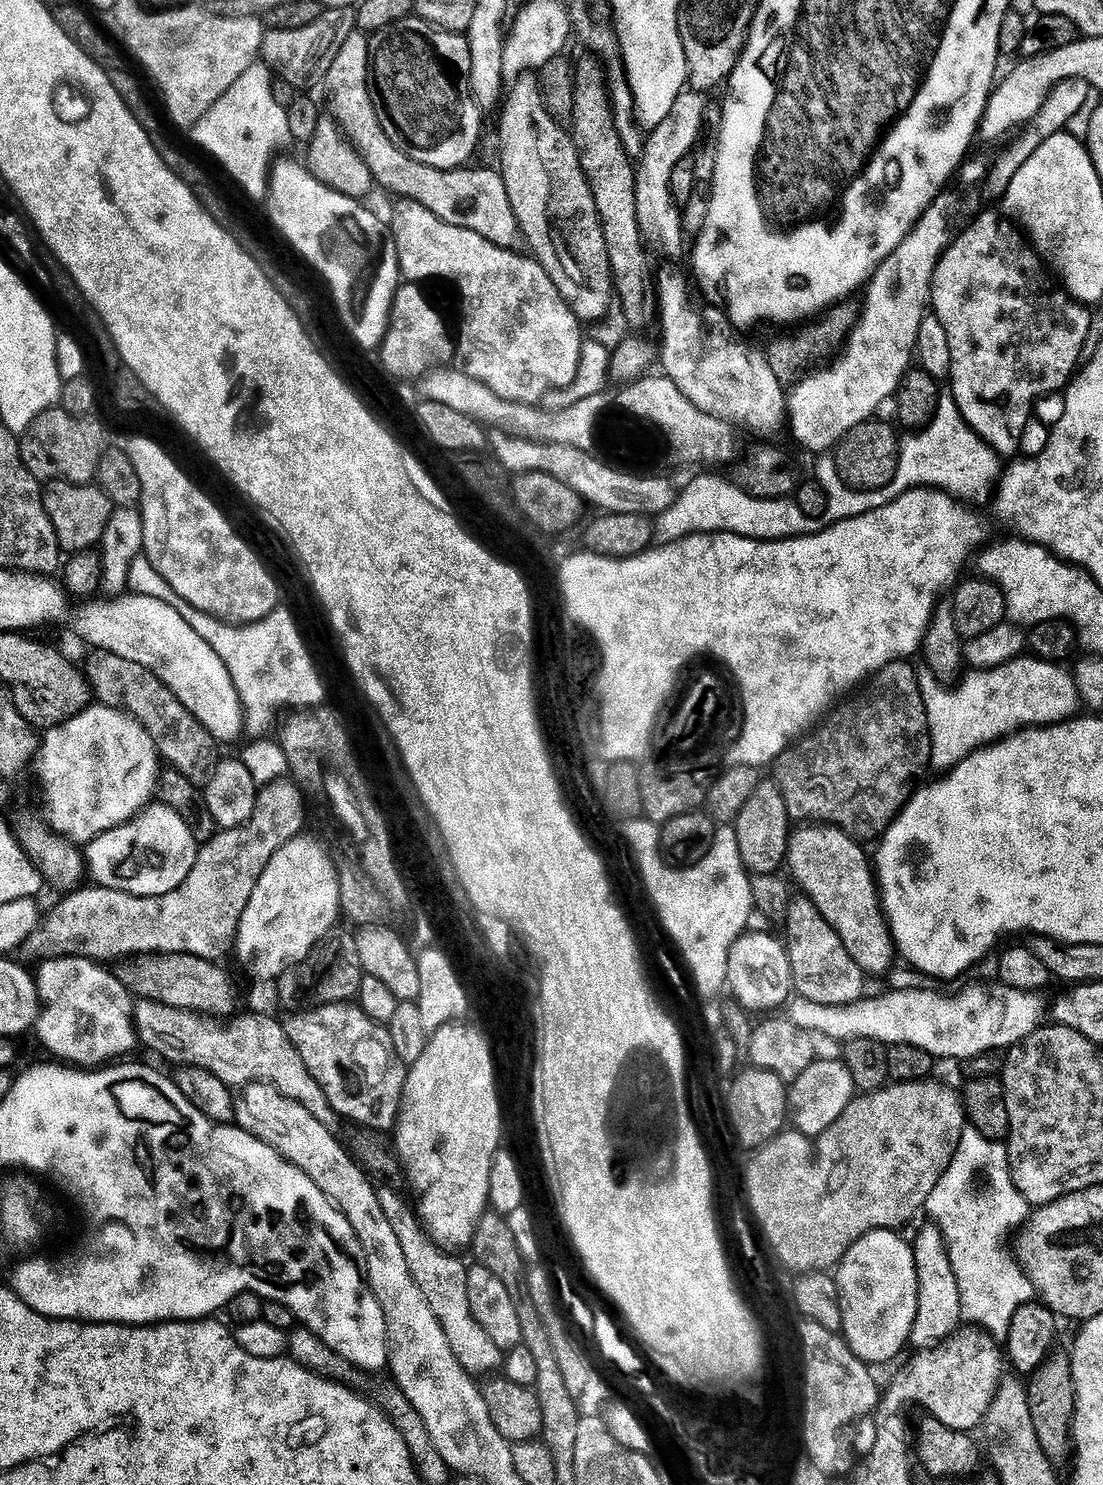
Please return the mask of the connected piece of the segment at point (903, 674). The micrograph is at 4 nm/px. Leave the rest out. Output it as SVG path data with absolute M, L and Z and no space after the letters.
M896 660L894 663L886 665L883 670L871 677L870 683L863 689L863 691L865 690L864 697L857 704L841 703L815 731L805 735L799 742L793 743L777 758L774 765L774 771L776 771L774 782L780 788L782 798L786 802L789 821L804 820L800 822L811 822L816 826L840 828L846 835L857 842L865 842L864 840L879 841L884 833L888 831L891 824L896 821L897 816L904 809L904 805L908 803L913 795L912 780L918 779L920 771L932 764L932 731L928 729L928 711L920 689L920 672L917 669L912 669L910 665L911 663L908 660Z

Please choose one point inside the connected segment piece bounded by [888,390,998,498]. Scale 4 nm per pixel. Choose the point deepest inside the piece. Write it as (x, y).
(939, 452)

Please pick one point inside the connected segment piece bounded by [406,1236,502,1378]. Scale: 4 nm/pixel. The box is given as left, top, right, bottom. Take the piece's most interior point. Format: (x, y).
(440, 1277)

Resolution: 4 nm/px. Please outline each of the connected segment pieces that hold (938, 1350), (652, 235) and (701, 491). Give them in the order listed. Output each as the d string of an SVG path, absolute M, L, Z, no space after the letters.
M964 1326L952 1333L950 1337L936 1343L932 1347L919 1349L917 1355L888 1384L888 1393L883 1393L880 1403L884 1405L884 1416L892 1416L893 1412L902 1412L904 1404L917 1404L927 1415L938 1418L955 1432L971 1433L972 1428L979 1429L984 1423L984 1415L992 1409L992 1401L1001 1387L1000 1360L1002 1364L1002 1348L995 1336L988 1335L977 1326Z
M691 90L682 92L666 118L649 131L649 138L636 166L636 218L639 220L641 236L649 245L666 247L667 254L672 258L682 250L684 229L683 217L669 192L669 182L676 166L681 165L699 143L704 128L705 105L706 100L701 93Z
M704 474L696 477L679 493L675 503L662 515L655 517L653 523L653 541L658 545L680 543L688 536L698 533L734 533L735 536L749 537L752 540L783 540L788 539L788 506L780 504L780 498L760 498L757 495L742 490L720 476Z

